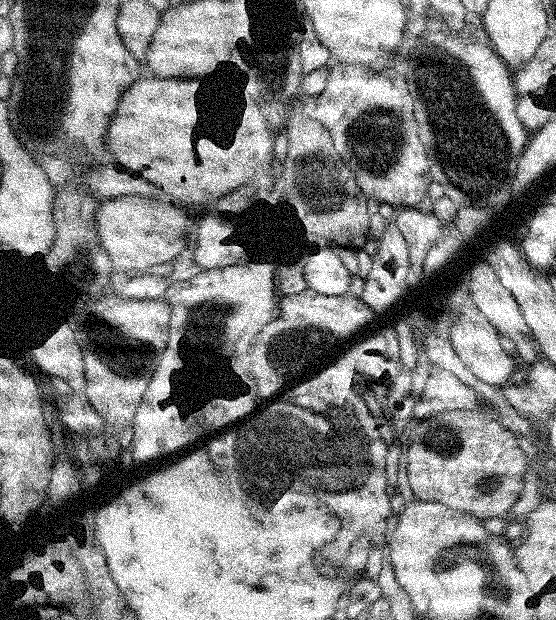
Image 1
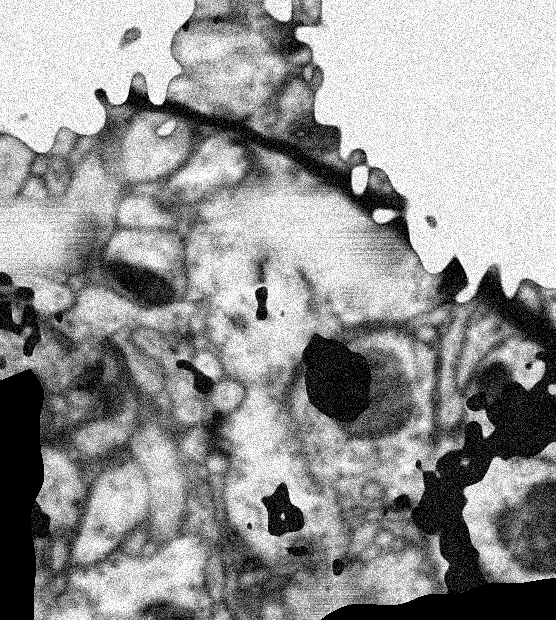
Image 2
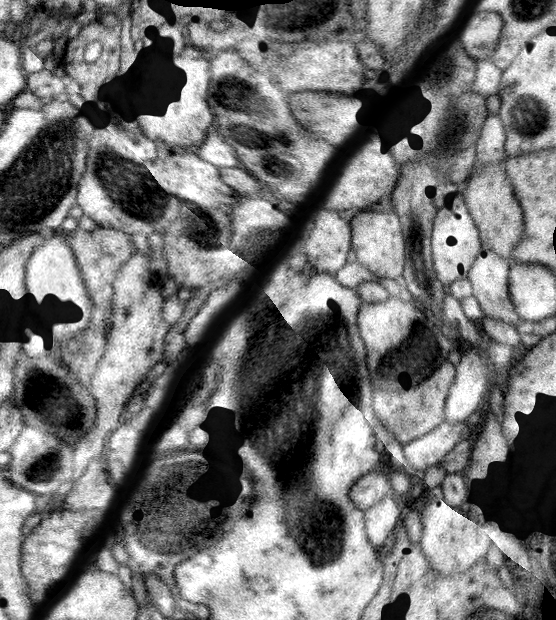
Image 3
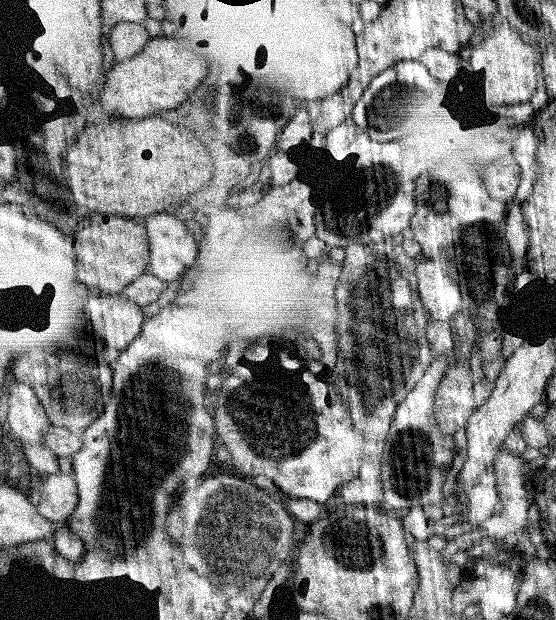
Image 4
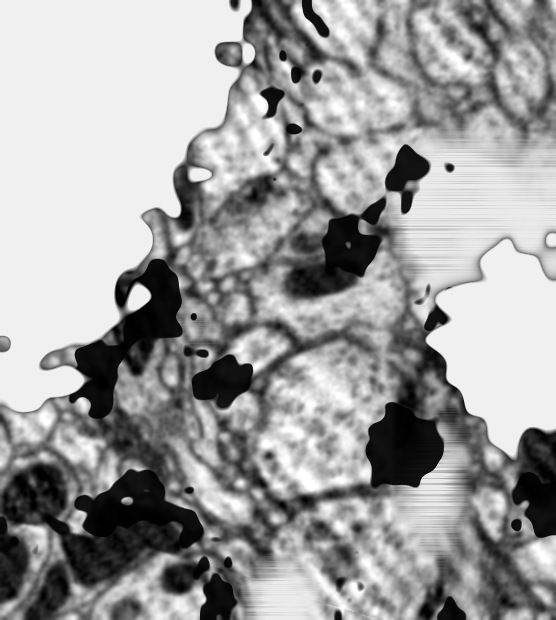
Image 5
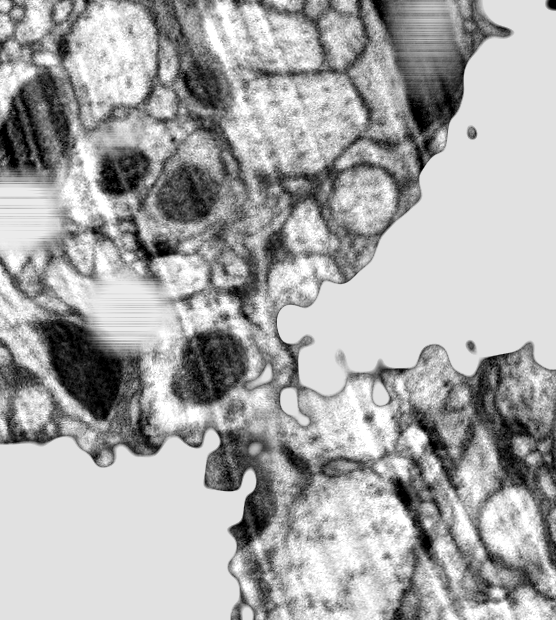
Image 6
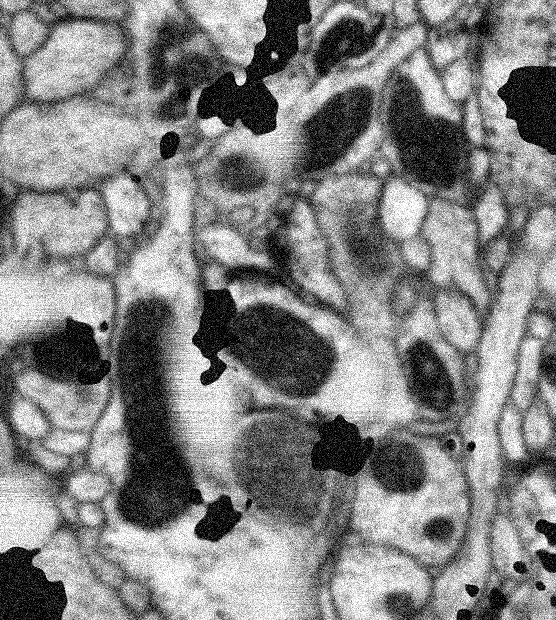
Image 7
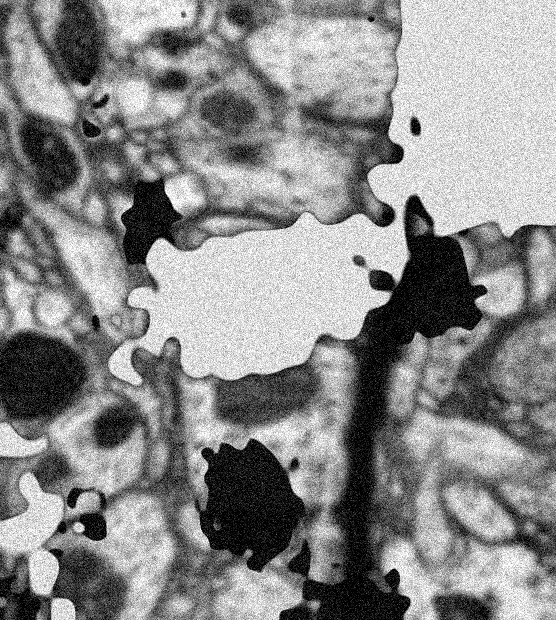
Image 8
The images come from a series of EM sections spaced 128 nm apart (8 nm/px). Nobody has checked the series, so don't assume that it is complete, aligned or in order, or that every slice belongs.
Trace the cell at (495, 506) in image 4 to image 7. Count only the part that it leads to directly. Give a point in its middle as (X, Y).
(515, 448)

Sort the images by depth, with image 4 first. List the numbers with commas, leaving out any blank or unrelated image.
4, 7, 3, 1, 6, 2, 8, 5

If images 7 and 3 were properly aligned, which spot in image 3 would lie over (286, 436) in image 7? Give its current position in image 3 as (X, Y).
(165, 475)

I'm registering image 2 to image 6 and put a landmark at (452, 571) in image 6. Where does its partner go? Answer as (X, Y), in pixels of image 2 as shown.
(185, 512)

